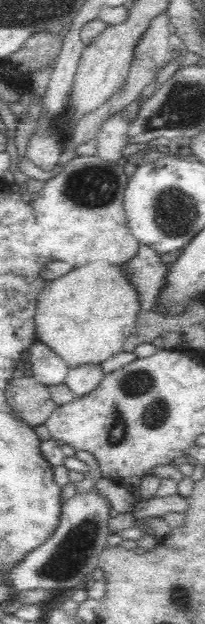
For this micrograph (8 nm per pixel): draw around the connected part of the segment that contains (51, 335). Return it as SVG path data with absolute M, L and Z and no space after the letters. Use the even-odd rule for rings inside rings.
M107 261L91 262L79 268L72 268L69 274L46 282L45 288L37 296L37 308L34 316L36 340L46 344L57 356L60 356L69 368L83 364L101 364L104 360L121 352L126 338L134 329L140 304L137 291L128 281L121 264L105 264Z

